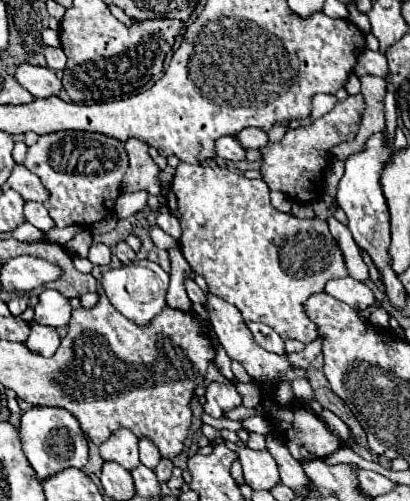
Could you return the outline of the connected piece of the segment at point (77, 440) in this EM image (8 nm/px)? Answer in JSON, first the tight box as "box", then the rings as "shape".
{"box":[17,406,87,482],"shape":[[[33,406],[27,412],[23,412],[17,430],[19,430],[23,452],[41,482],[65,468],[83,468],[87,464],[85,434],[81,432],[79,422],[65,408]]]}

